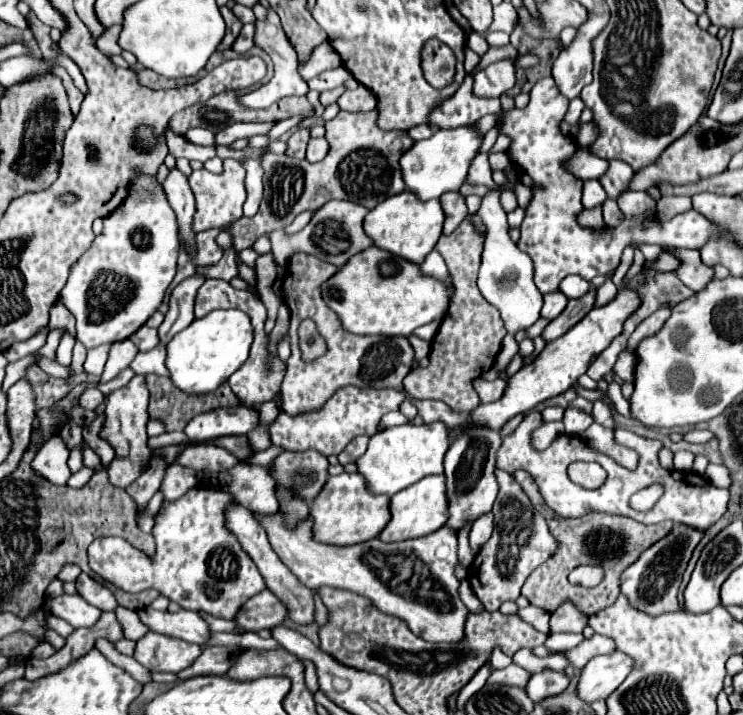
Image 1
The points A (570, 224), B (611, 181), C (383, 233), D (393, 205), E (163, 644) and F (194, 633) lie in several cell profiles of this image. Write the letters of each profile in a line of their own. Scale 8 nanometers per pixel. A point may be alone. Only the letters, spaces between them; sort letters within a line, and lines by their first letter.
A
B
C D
E
F

